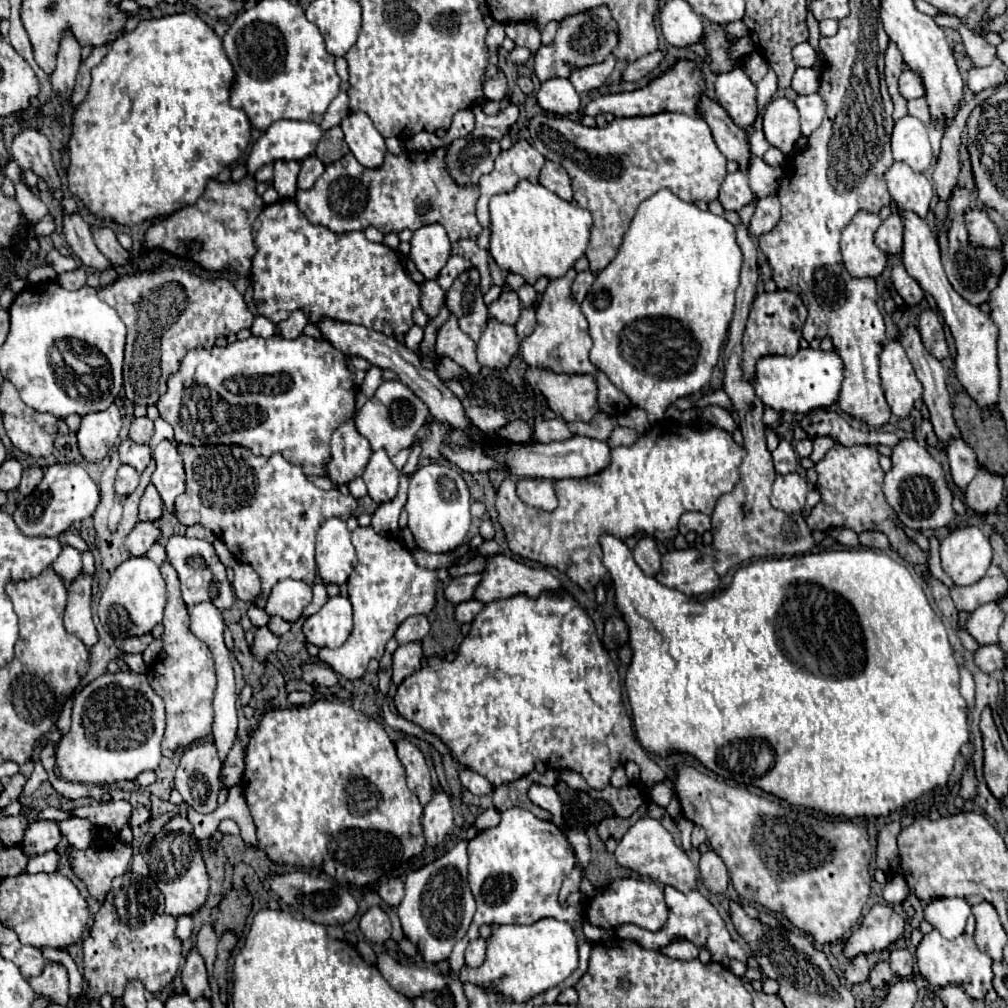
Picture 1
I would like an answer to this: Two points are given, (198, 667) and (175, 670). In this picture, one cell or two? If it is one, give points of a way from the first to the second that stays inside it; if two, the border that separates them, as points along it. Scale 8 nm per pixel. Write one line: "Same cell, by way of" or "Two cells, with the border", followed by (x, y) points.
Same cell, by way of (187, 666)

